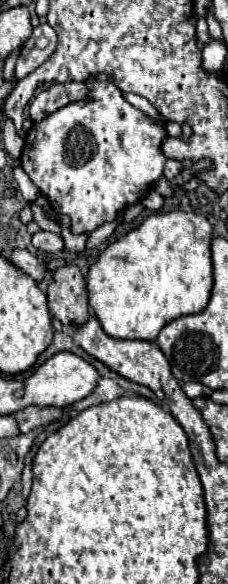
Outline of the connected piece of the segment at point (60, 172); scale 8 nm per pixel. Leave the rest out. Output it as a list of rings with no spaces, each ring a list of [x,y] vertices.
[[[88,77],[84,83],[88,87],[84,99],[68,103],[32,125],[26,133],[26,145],[20,157],[22,169],[50,201],[52,209],[72,219],[72,233],[94,231],[102,223],[114,221],[120,209],[138,203],[152,189],[154,181],[162,177],[166,165],[166,157],[160,149],[166,129],[150,121],[140,109],[132,107],[114,83],[98,81],[94,77]]]

